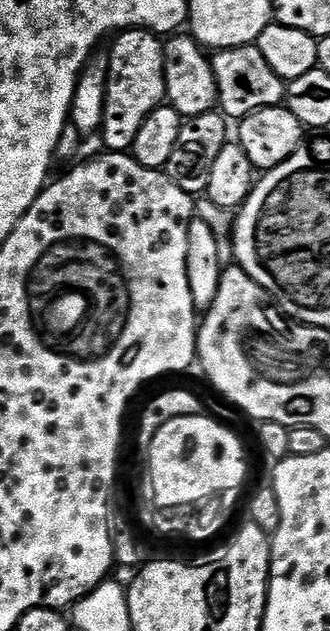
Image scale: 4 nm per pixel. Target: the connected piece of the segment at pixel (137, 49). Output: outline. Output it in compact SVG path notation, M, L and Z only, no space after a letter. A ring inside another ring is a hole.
M138 29L125 30L108 54L108 87L102 135L109 151L128 152L138 136L138 128L165 101L164 48L157 35Z

